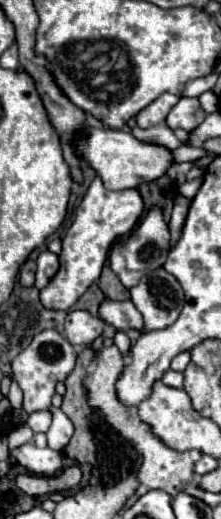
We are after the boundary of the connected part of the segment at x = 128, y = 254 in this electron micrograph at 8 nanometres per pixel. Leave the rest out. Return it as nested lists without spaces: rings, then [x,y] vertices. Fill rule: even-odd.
[[[152,207],[142,217],[138,227],[128,237],[118,241],[118,245],[110,253],[110,267],[118,275],[118,279],[124,283],[126,289],[140,283],[140,279],[144,275],[148,275],[148,271],[154,271],[154,269],[164,265],[164,259],[168,255],[168,241],[170,241],[170,229],[168,229],[168,223],[162,217],[160,207]]]

